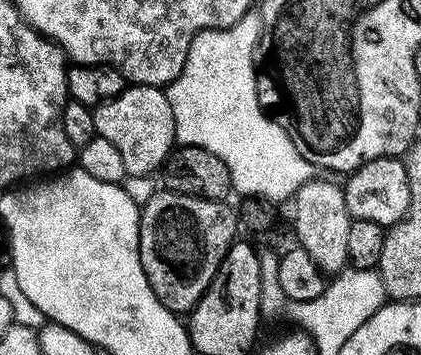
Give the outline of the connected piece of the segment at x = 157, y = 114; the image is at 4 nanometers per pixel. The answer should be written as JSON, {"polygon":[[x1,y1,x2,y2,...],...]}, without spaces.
{"polygon":[[127,84,122,93,114,98,108,98,101,104,93,106,94,122,98,136,108,139,108,143,113,143,120,151,124,159,124,167,127,174,132,178,142,177,145,173,157,174,166,158,170,156,175,148,174,131,172,125,172,103,168,103,165,88,156,85,135,85]]}

